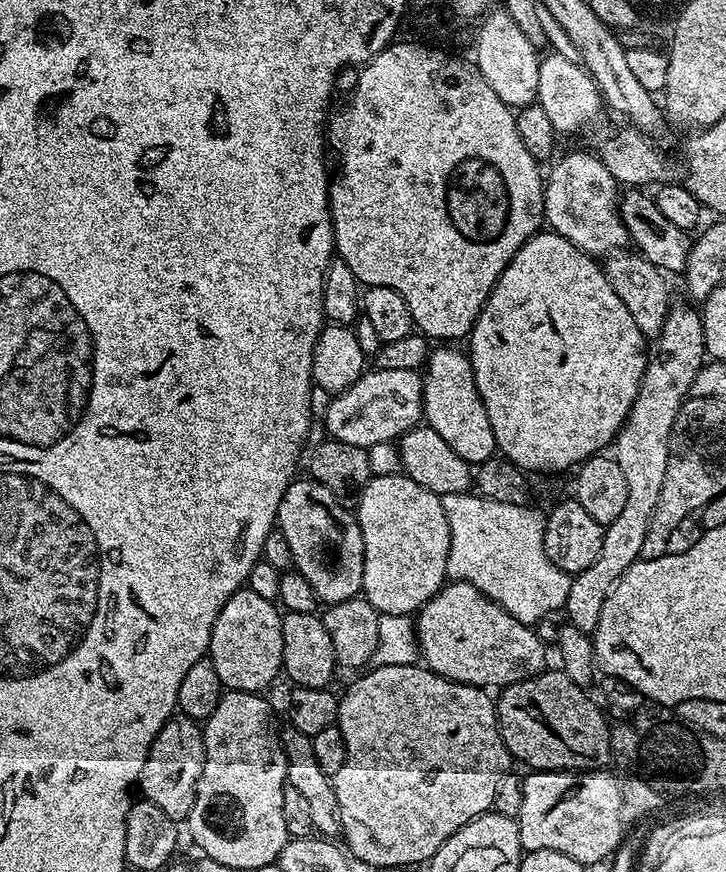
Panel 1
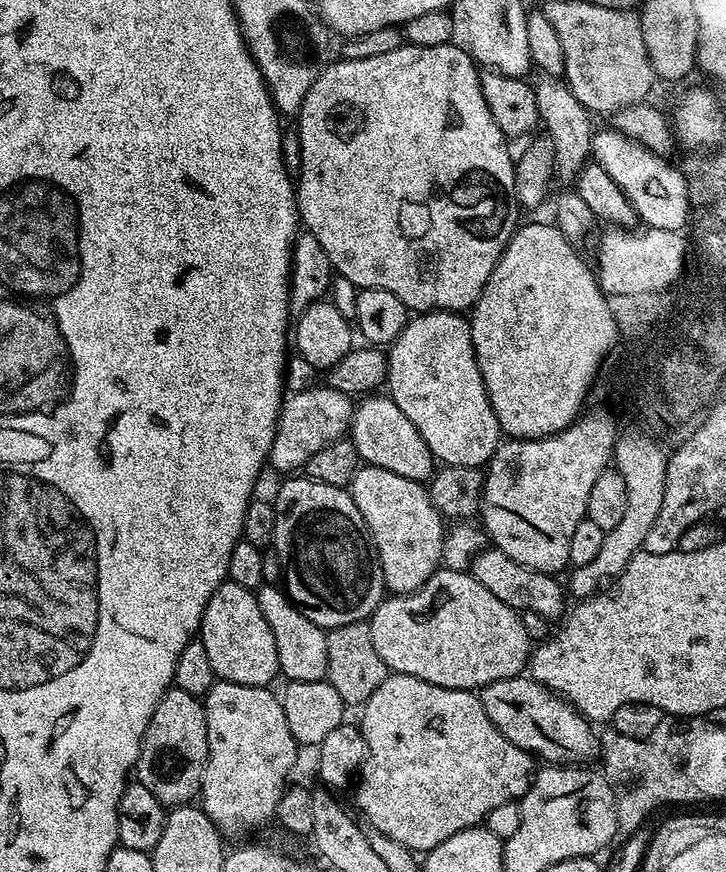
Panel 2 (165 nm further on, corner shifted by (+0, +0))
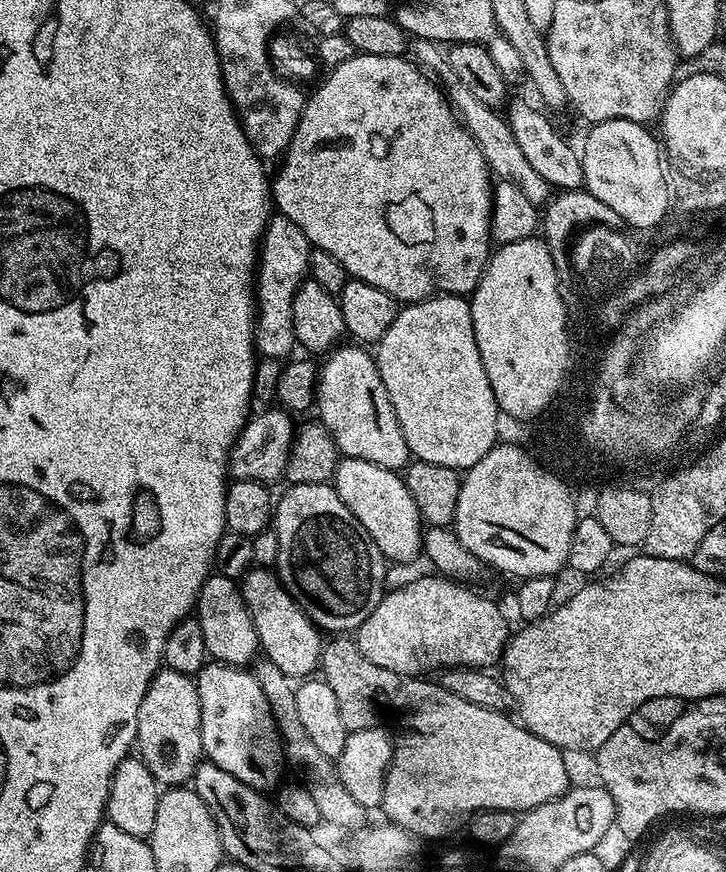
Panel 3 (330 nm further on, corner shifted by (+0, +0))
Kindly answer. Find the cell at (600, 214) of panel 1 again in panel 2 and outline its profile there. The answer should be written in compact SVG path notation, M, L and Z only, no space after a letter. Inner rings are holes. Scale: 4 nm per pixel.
M547 74L541 75L539 78L541 80L535 81L534 84L536 105L540 115L540 124L548 139L551 140L552 149L556 155L554 172L557 177L561 176L562 179L572 182L580 175L584 165L589 163L592 154L593 117L588 109L582 106L582 102L578 102L578 98L574 98L567 83Z

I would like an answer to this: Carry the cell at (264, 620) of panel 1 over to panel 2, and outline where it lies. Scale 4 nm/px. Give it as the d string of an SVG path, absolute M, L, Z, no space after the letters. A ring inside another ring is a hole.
M230 579L220 584L210 602L206 602L198 639L202 646L206 646L210 666L214 666L217 678L255 688L271 685L271 680L277 679L280 667L278 646L274 646L274 630L270 630L270 622L266 622L262 615L262 606L258 606L253 589L238 586Z

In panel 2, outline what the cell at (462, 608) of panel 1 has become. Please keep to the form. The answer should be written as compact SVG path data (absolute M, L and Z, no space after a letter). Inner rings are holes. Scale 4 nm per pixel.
M437 569L419 590L385 597L369 617L372 644L391 673L422 678L446 689L478 690L490 682L521 675L531 657L532 641L519 612L499 601L469 571Z

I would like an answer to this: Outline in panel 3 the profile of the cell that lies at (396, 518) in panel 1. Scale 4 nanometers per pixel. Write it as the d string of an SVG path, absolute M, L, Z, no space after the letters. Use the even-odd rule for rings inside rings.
M353 456L341 459L336 465L334 487L338 498L346 502L350 514L378 546L385 561L408 564L422 552L422 521L420 511L410 498L410 490L393 469L383 468L374 462L359 460Z

